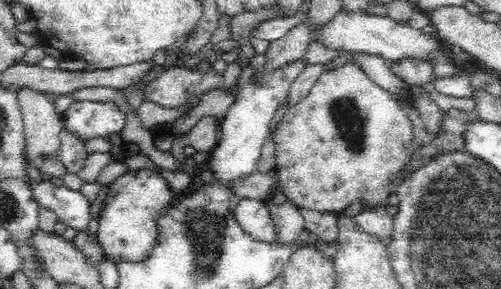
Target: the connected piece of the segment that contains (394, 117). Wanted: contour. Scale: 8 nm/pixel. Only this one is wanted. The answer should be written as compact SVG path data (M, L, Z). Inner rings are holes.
M354 61L340 65L327 72L322 72L320 77L316 79L316 83L313 83L312 89L308 91L308 95L305 96L302 101L299 101L285 111L272 138L275 145L275 169L280 173L280 182L278 186L281 187L281 191L284 193L283 195L299 209L307 208L308 210L334 213L344 211L356 201L362 201L364 210L370 210L374 207L385 205L386 197L388 197L389 194L395 193L396 187L409 177L410 174L405 173L404 169L408 168L408 161L410 161L410 157L412 157L412 153L415 149L414 145L411 143L413 139L413 125L408 119L408 116L404 113L404 110L400 108L400 104L396 102L392 94L388 93L383 87L376 85Z

